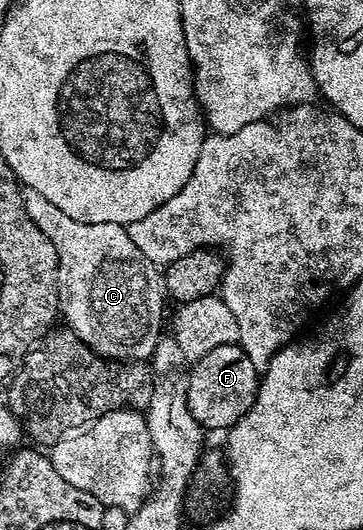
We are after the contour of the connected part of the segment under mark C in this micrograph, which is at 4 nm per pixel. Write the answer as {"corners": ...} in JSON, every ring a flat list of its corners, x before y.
{"corners":[[21,188,22,200,24,201,24,209,28,209,28,217,32,217,32,225,36,225,36,229,40,229,40,233,44,233,44,237,48,237,48,241,52,241,52,245,58,254,58,310,61,318,66,318,65,326,71,331,75,331,80,337,80,341,84,341,91,351,105,357,110,361,146,361,154,354,156,345,160,338,160,330,158,331,158,314,162,311,162,299,164,300,164,288,160,278,160,271,155,264,150,263,144,253,140,253,140,249,136,249,136,244,132,242,132,237,128,237,126,227,120,223,85,223,84,221,76,221,72,217,68,217,68,213,60,213,60,209,56,209,56,205,52,205,52,201,48,201,45,197,40,197,40,193,36,193,36,189]]}

